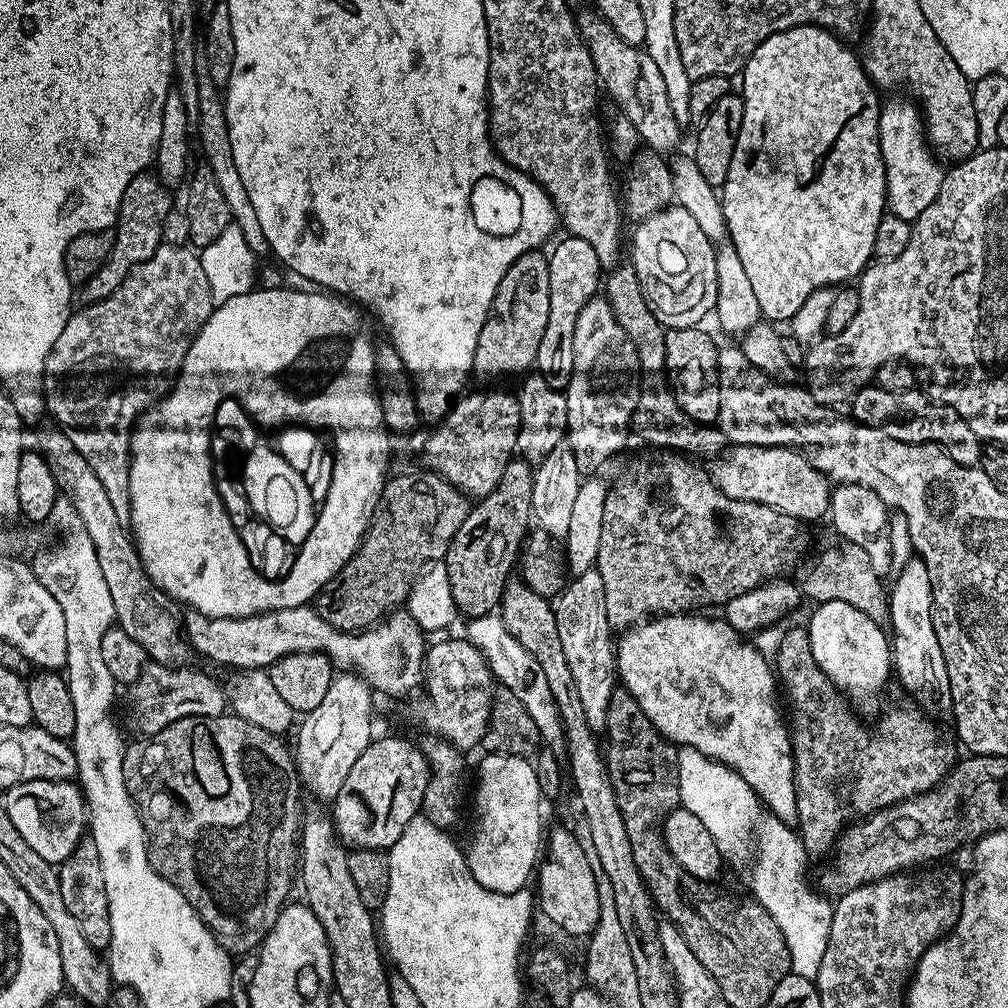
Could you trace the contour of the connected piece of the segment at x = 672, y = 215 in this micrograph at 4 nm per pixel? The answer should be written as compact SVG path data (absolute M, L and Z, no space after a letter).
M671 206L664 208L661 212L650 214L646 219L639 221L635 225L636 233L632 236L632 257L630 263L632 268L638 274L638 282L642 286L642 294L646 298L646 302L650 306L650 310L658 318L658 322L663 324L665 329L670 328L694 328L703 325L704 319L709 319L710 308L704 305L704 299L709 297L715 298L718 294L718 274L716 273L716 248L714 242L710 238L706 238L706 234L702 234L702 230L698 227L698 222L694 222L694 218L686 211L686 209L679 206Z

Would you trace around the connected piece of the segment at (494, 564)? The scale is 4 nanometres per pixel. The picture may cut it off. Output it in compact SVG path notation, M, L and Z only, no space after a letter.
M513 458L509 460L506 470L502 470L502 478L498 482L496 489L489 496L483 497L471 509L469 516L462 523L462 526L459 527L457 534L454 535L454 540L450 542L449 550L445 554L442 563L444 563L448 571L450 594L454 594L456 610L461 617L490 616L501 607L504 598L504 589L510 583L508 575L511 574L512 567L514 569L517 567L518 553L525 543L524 535L528 532L528 520L530 524L530 521L533 519L533 475L533 465L525 459Z

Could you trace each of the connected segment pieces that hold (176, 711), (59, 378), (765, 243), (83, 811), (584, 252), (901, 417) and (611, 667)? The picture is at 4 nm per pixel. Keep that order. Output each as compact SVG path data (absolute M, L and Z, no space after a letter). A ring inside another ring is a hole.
M149 663L142 674L127 689L128 716L145 737L161 732L166 726L187 716L223 716L226 712L226 692L212 676L188 666Z
M171 242L161 244L149 260L139 264L122 286L110 294L110 298L81 307L81 312L73 311L46 358L42 391L47 411L60 423L57 424L59 431L70 438L78 454L86 458L122 521L130 516L128 471L132 461L132 434L144 413L162 396L156 376L172 378L179 373L192 340L210 318L214 307L201 253L188 248Z
M817 24L798 26L782 30L754 50L754 54L744 63L744 113L740 129L736 135L734 158L730 158L730 174L722 189L720 205L726 218L728 240L732 248L742 258L742 266L750 277L750 287L758 297L761 317L768 322L776 320L791 321L794 314L802 307L802 302L814 294L814 290L825 286L840 286L852 282L868 267L873 259L874 234L878 231L878 222L886 215L887 202L886 166L883 165L882 150L879 149L878 124L882 100L876 97L878 89L864 72L864 66L855 51L847 48L841 37L827 32Z
M67 780L22 782L3 793L2 803L8 811L10 821L14 822L15 829L26 840L30 849L52 865L59 866L63 860L70 858L70 854L76 849L78 842L85 839L90 813L86 807L84 793L75 783Z
M565 235L564 241L548 256L550 270L550 318L546 318L546 330L542 334L542 342L538 345L538 354L534 365L535 371L557 389L567 389L570 374L574 370L574 326L578 326L578 314L586 302L597 295L602 284L602 269L598 262L598 254L594 254L594 246L590 242L582 242L582 238Z
M865 386L850 401L851 419L857 424L881 428L890 438L911 444L938 444L954 462L976 466L982 460L982 442L957 412L933 402L923 391L895 392L879 386ZM948 424L948 428L946 427Z
M596 567L567 581L564 591L555 601L554 611L562 654L566 654L570 674L574 674L574 686L578 686L578 700L582 702L588 725L594 730L603 729L610 698L618 688L618 673L614 630L606 618L606 590L602 586L602 574L598 574Z

